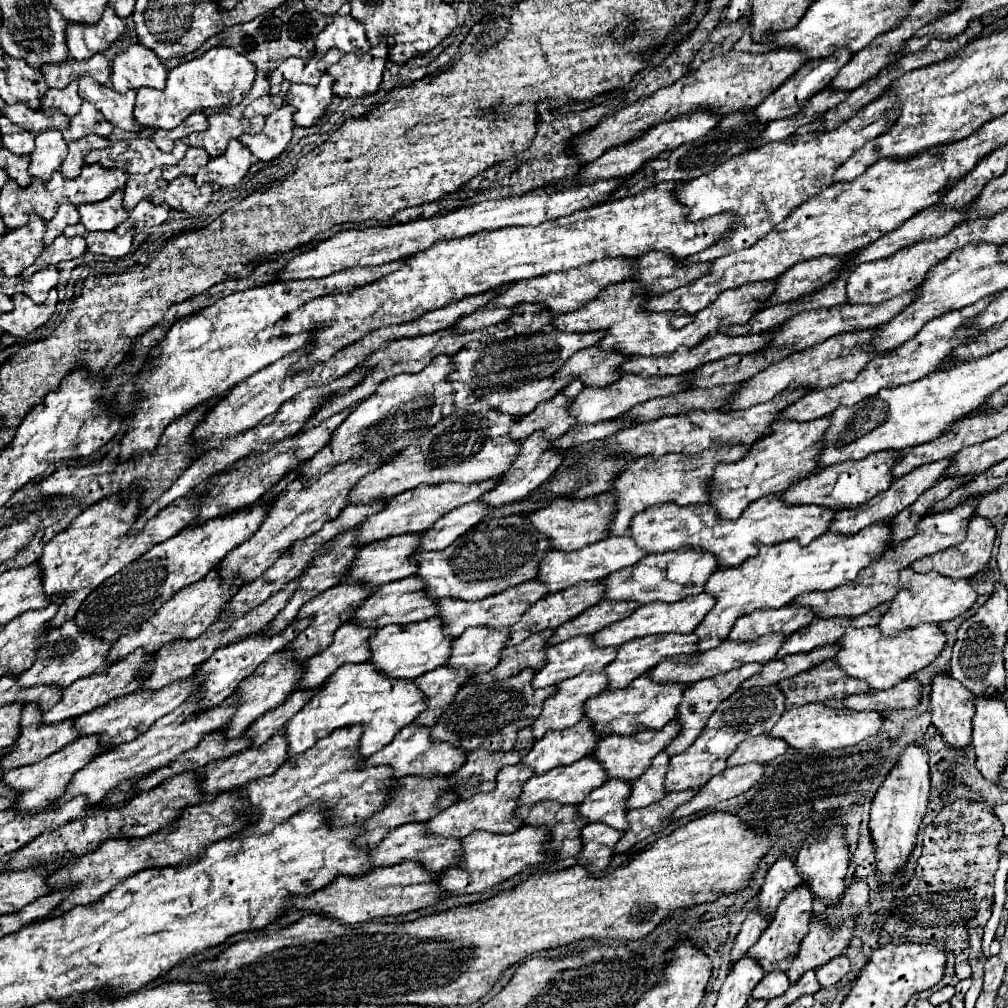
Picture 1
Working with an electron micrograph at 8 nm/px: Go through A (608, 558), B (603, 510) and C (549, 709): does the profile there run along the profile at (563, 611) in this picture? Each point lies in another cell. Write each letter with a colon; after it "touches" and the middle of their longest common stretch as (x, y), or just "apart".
A: touches (574, 585)
B: apart
C: apart

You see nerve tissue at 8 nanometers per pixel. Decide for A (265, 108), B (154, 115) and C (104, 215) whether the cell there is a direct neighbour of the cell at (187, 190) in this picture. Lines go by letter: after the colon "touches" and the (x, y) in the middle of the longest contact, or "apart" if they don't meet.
A: apart
B: apart
C: apart

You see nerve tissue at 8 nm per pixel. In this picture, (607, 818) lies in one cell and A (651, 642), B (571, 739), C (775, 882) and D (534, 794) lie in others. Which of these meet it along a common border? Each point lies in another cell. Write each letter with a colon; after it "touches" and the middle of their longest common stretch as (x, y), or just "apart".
A: apart
B: apart
C: apart
D: touches (591, 791)

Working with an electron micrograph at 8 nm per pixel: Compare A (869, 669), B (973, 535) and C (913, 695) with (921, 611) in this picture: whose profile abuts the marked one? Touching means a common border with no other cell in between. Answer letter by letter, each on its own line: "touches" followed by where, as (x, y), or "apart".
A: touches (905, 629)
B: touches (938, 573)
C: apart

